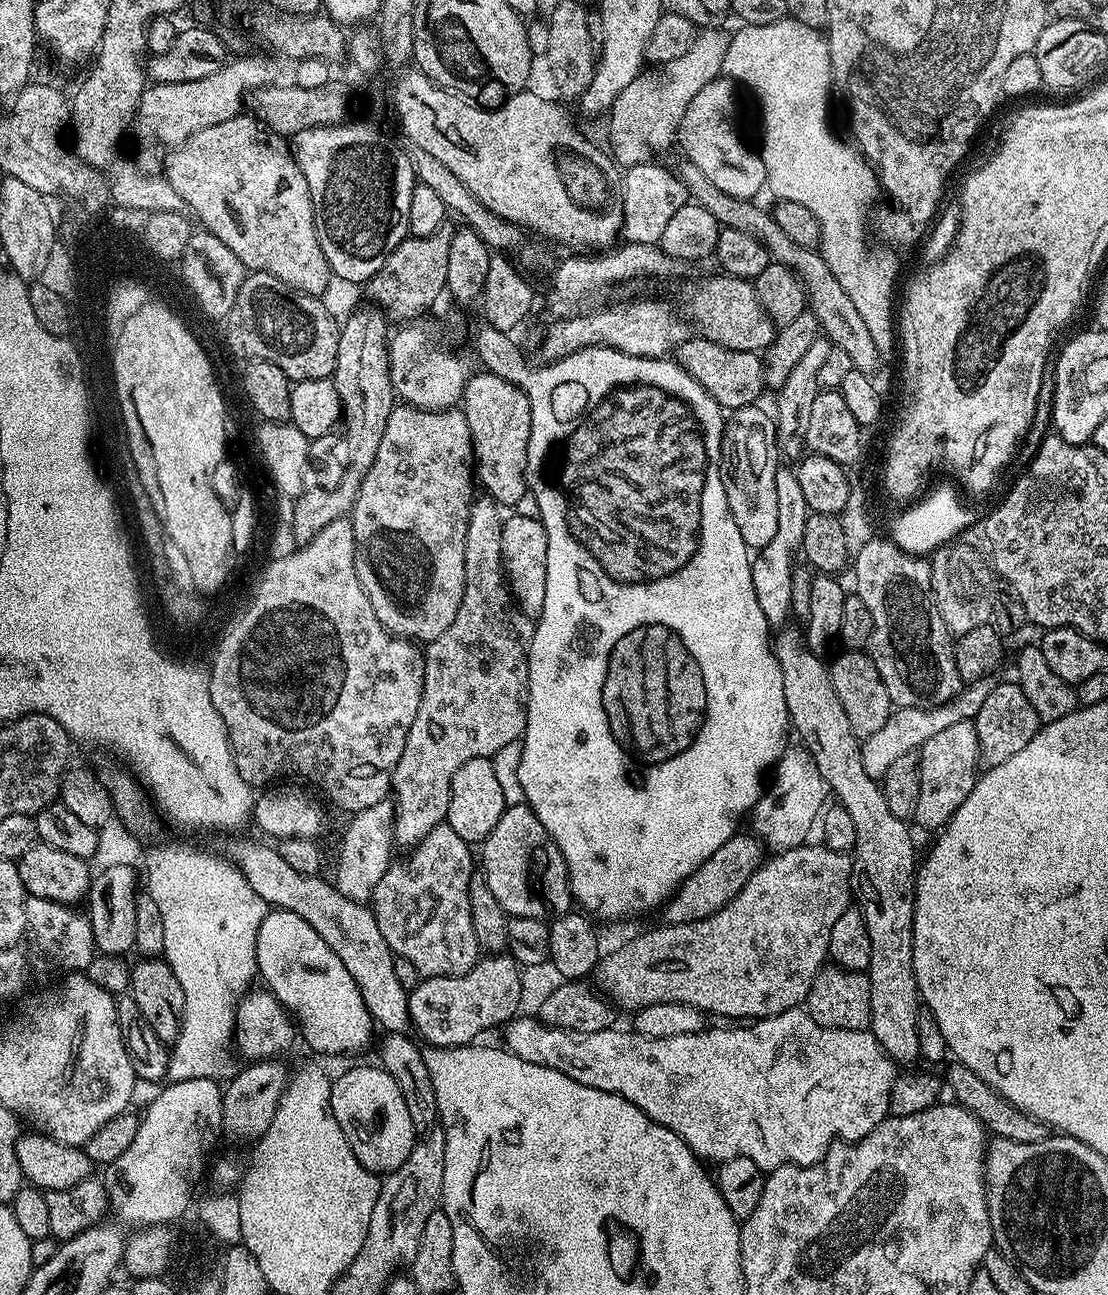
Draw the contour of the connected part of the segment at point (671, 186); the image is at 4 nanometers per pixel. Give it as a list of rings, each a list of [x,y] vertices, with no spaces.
[[[658,162],[635,164],[623,173],[620,181],[620,197],[622,198],[622,218],[624,227],[622,236],[629,244],[659,245],[662,234],[670,218],[678,214],[683,204],[689,203],[690,197],[680,177],[668,172]]]

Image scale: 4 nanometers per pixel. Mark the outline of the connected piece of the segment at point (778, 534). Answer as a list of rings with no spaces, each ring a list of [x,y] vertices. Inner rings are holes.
[[[788,466],[777,467],[774,487],[778,493],[778,530],[774,530],[774,538],[766,542],[751,557],[752,581],[754,582],[754,598],[758,598],[758,606],[770,626],[784,626],[789,623],[791,610],[791,576],[794,562],[792,559],[801,551],[802,534],[806,530],[806,522],[810,515],[806,506],[806,498],[802,495],[795,471]]]

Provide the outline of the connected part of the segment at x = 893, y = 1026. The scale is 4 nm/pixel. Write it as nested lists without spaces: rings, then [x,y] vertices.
[[[784,626],[777,632],[780,633],[777,636],[775,633],[774,651],[778,666],[782,670],[782,690],[786,690],[786,706],[791,727],[800,735],[799,743],[814,758],[814,766],[818,766],[822,778],[826,778],[829,793],[848,811],[850,819],[854,822],[854,888],[858,893],[858,907],[864,916],[866,930],[870,930],[870,966],[866,973],[870,982],[870,1030],[893,1062],[899,1062],[901,1065],[908,1064],[911,1060],[916,1062],[920,1060],[916,1012],[922,1007],[916,991],[916,975],[912,969],[912,919],[916,905],[918,856],[916,860],[916,848],[912,845],[911,834],[908,833],[909,825],[894,818],[890,806],[886,806],[883,787],[874,778],[870,778],[870,774],[866,774],[860,753],[861,737],[856,736],[854,730],[850,730],[846,710],[842,710],[842,702],[838,702],[838,694],[834,694],[829,665],[823,664],[820,661],[823,659],[810,651],[805,633],[799,627]]]

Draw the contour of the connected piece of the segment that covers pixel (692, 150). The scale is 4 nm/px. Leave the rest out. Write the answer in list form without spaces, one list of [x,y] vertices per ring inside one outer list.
[[[717,78],[694,94],[680,123],[678,148],[684,151],[687,160],[702,170],[702,174],[706,174],[706,178],[710,178],[710,182],[714,182],[714,186],[718,186],[718,190],[722,190],[722,194],[752,200],[760,191],[765,191],[768,175],[759,151],[752,149],[751,152],[736,133],[736,96],[732,88],[733,81]]]

